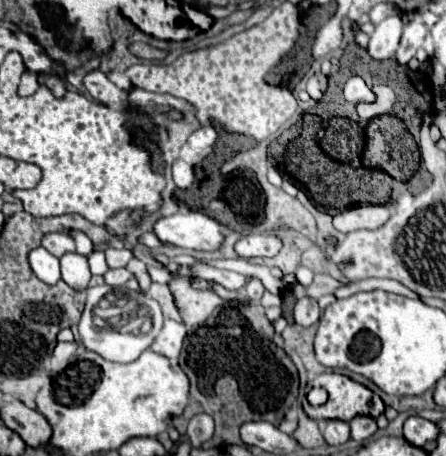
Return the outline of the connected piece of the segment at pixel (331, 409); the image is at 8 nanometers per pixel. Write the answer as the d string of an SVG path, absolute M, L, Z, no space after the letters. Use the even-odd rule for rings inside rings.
M322 373L310 383L310 387L314 385L324 387L328 391L328 401L320 407L304 407L306 415L310 415L312 419L350 421L356 415L370 415L376 419L384 413L382 399L374 391L352 381L346 375Z

